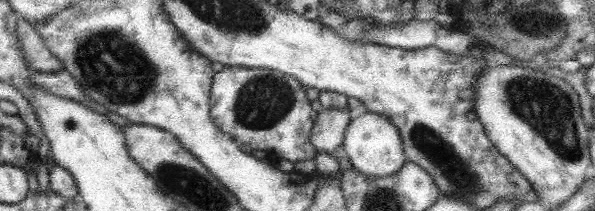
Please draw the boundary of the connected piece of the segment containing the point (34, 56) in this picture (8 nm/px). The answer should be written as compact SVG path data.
M20 19L17 22L16 35L23 56L33 72L53 74L64 70L61 61L44 45L44 40L34 25Z

